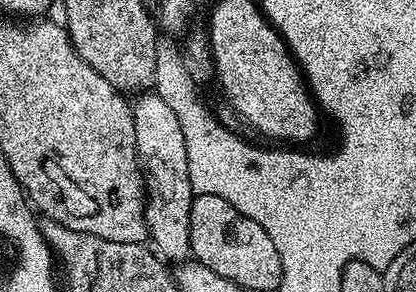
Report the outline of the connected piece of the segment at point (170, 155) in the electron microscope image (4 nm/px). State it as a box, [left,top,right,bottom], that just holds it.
[132,92,194,264]

